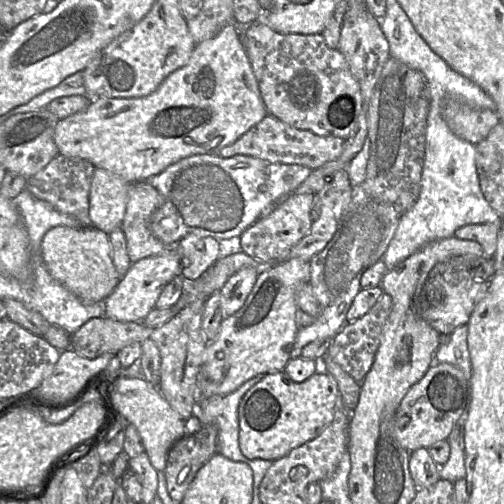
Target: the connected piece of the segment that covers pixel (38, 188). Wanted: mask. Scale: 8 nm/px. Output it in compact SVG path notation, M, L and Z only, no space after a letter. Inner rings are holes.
M58 154L41 171L27 179L26 189L36 198L51 204L57 211L76 218L82 226L92 226L89 193L95 169L87 160Z

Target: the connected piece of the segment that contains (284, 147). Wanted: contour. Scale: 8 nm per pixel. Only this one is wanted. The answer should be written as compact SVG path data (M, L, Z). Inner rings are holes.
M268 114L234 143L221 149L217 155L230 158L241 154L271 163L301 165L314 170L327 162L338 159L342 154L344 143L345 140L342 138L319 136L309 130L300 130Z

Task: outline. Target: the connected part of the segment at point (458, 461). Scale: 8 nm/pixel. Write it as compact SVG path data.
M465 411L455 423L447 438L450 444L450 456L448 461L444 465L437 465L440 478L452 483L466 476L464 443L466 420L467 411Z

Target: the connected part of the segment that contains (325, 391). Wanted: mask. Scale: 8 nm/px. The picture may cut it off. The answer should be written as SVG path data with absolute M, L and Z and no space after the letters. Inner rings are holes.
M285 372L266 374L242 397L238 407L239 447L250 459L275 461L291 450L319 436L333 421L335 408L341 402L338 384L329 373L314 373L303 382L292 381Z

